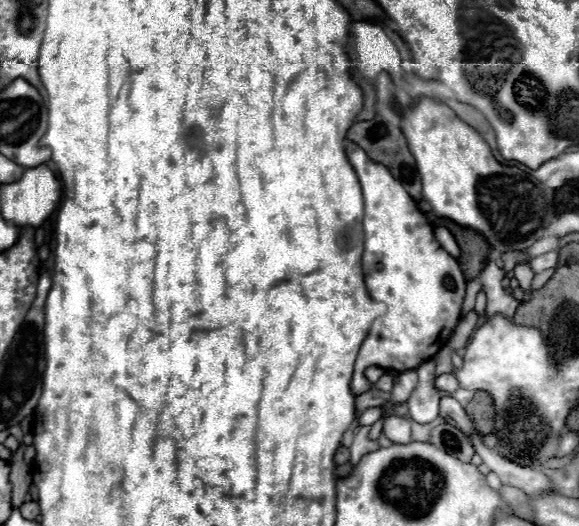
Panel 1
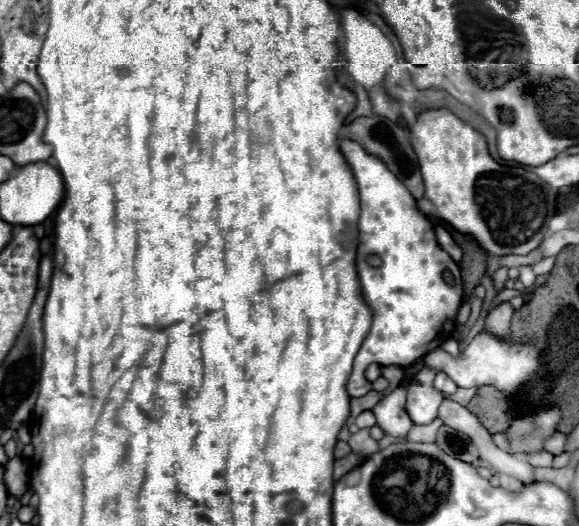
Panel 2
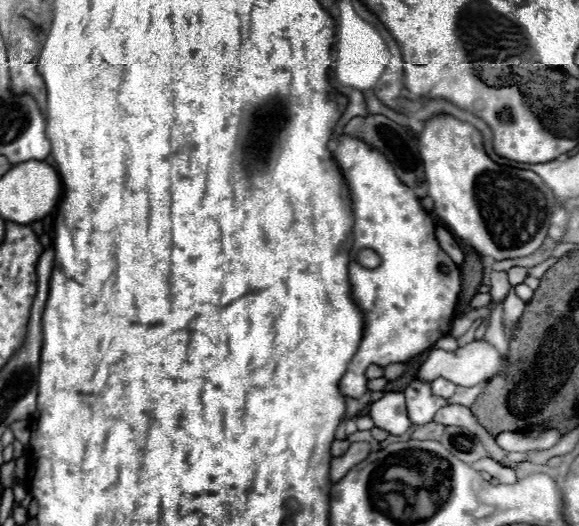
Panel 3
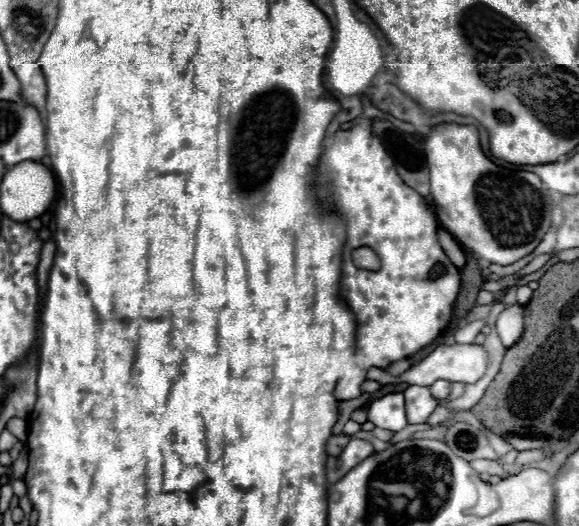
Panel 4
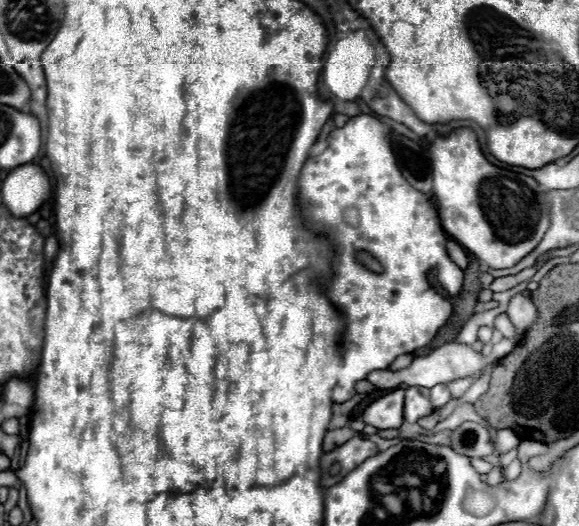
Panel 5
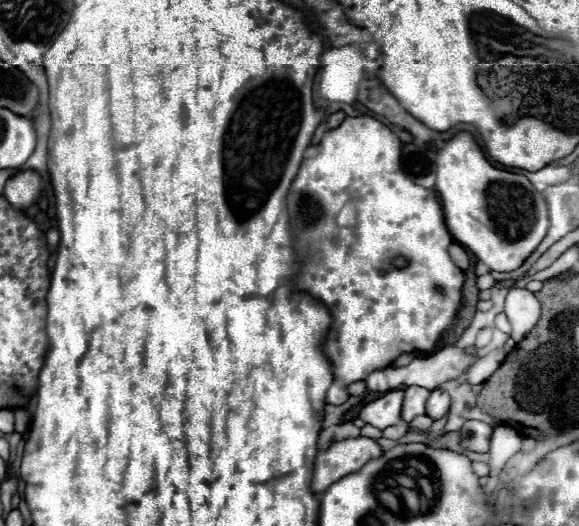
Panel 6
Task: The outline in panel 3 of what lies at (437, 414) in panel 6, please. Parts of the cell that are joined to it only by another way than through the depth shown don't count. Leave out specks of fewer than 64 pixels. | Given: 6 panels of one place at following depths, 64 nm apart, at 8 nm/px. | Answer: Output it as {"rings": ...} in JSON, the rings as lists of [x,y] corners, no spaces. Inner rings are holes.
{"rings":[[[440,378],[440,380],[434,380],[432,382],[432,394],[434,396],[442,396],[442,398],[450,398],[452,394],[456,392],[456,384]]]}

